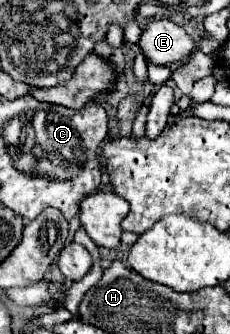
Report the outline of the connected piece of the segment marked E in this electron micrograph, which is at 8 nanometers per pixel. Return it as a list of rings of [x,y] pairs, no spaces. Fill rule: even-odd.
[[[170,19],[148,21],[142,27],[138,47],[152,65],[172,65],[186,61],[196,49],[188,33]]]

